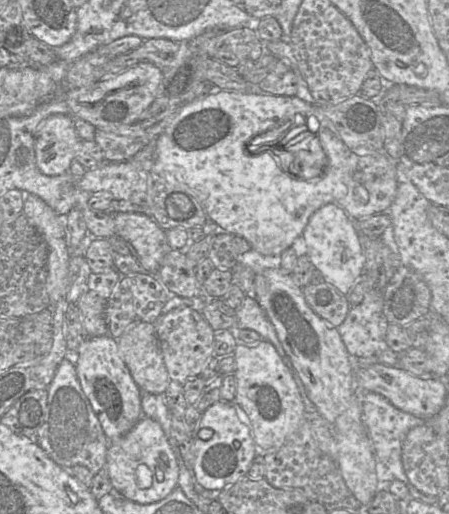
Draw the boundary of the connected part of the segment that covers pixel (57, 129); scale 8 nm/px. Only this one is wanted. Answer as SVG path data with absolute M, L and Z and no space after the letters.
M53 114L42 120L35 140L35 159L40 171L48 176L69 172L80 141L72 116Z

